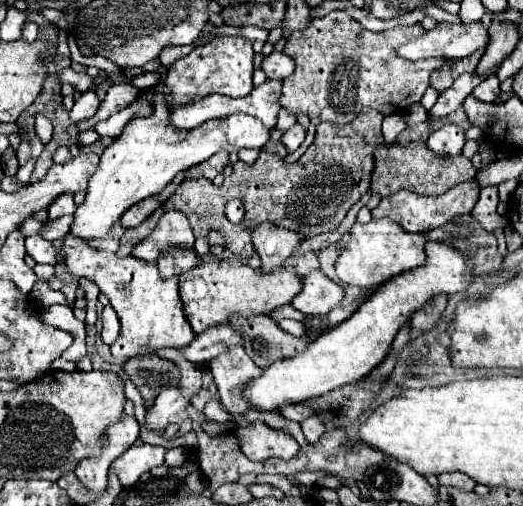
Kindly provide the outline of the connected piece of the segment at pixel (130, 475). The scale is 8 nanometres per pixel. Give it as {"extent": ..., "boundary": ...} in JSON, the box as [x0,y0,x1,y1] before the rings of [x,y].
{"extent":[111,445,165,487],"boundary":[[[141,445],[141,447],[131,447],[129,451],[125,451],[121,457],[115,459],[111,467],[119,475],[121,485],[129,487],[129,485],[135,485],[143,473],[151,471],[157,465],[163,465],[163,461],[165,461],[165,447]]]}

